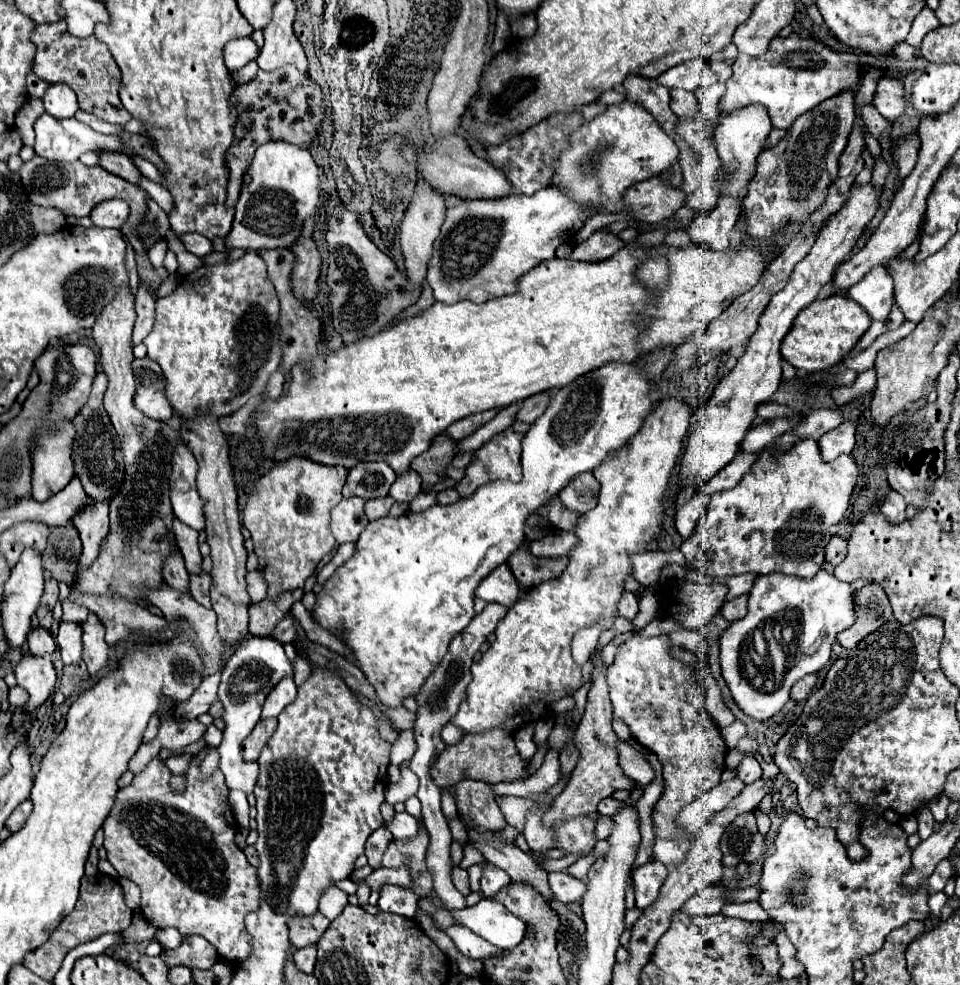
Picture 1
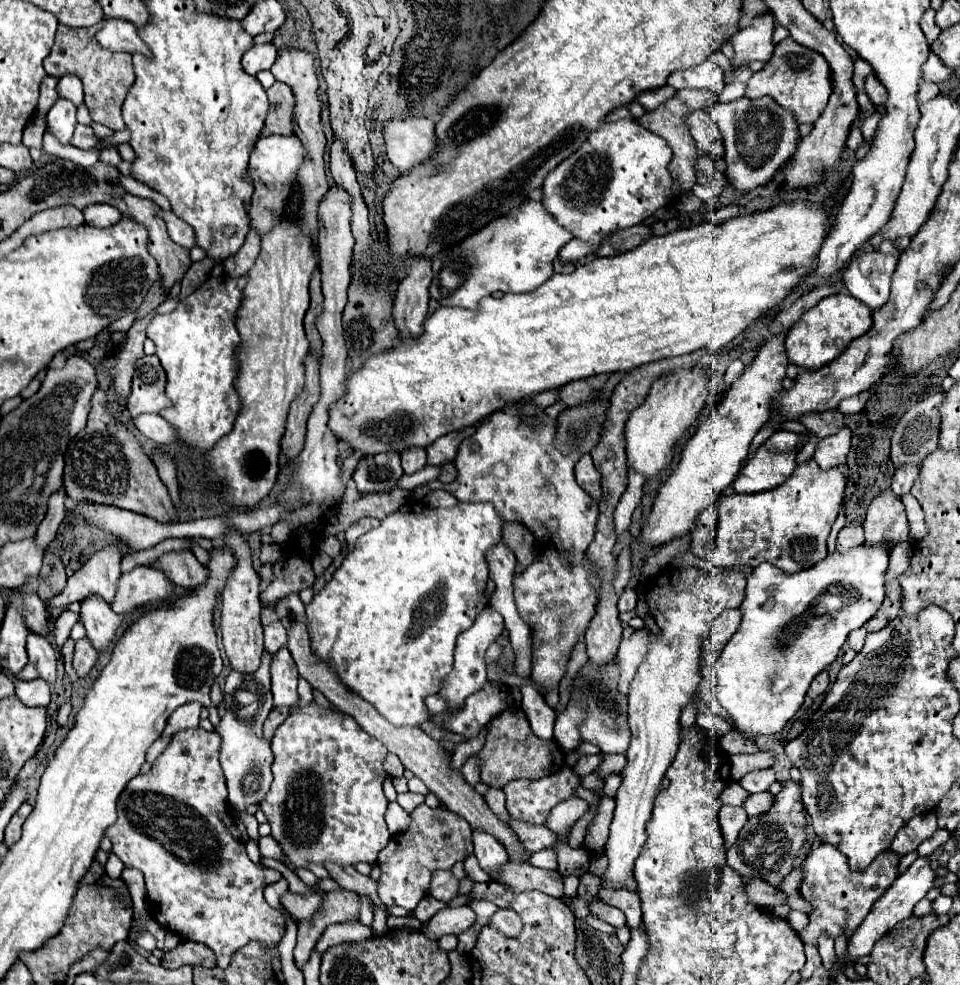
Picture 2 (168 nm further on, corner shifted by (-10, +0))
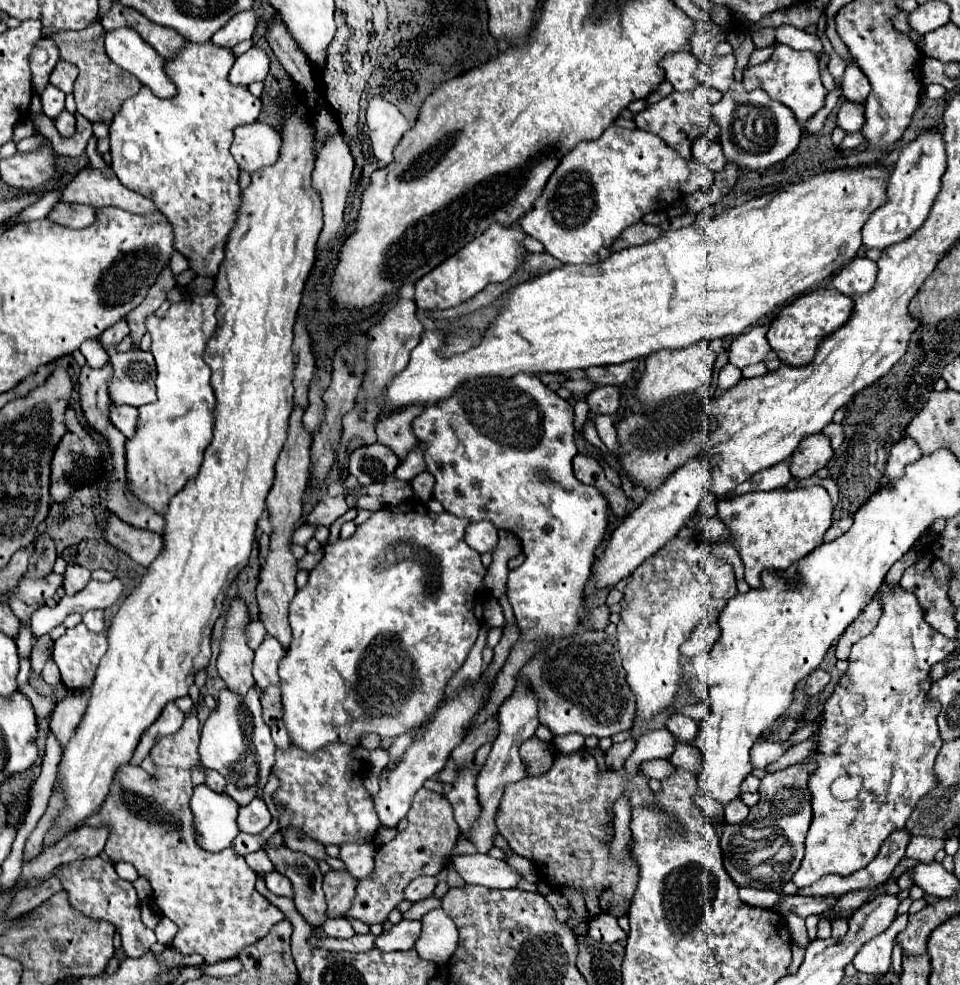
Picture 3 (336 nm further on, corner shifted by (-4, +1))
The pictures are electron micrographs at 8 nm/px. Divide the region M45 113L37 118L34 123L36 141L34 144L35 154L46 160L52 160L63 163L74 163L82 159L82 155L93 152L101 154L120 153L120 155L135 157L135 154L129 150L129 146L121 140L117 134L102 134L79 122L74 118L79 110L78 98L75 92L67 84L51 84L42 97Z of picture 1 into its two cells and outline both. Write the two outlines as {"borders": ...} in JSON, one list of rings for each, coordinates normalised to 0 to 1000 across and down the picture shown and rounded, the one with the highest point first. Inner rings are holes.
{"borders":[[[[53,85],[44,98],[47,115],[59,121],[75,120],[82,112],[81,99],[70,85]]],[[[49,115],[39,120],[35,125],[35,133],[38,143],[35,146],[36,156],[48,162],[54,162],[66,165],[77,165],[85,161],[85,157],[97,154],[105,156],[113,154],[114,156],[125,155],[125,157],[141,159],[141,156],[134,152],[134,148],[126,142],[126,138],[122,136],[106,136],[82,124],[79,120],[59,121]]]]}

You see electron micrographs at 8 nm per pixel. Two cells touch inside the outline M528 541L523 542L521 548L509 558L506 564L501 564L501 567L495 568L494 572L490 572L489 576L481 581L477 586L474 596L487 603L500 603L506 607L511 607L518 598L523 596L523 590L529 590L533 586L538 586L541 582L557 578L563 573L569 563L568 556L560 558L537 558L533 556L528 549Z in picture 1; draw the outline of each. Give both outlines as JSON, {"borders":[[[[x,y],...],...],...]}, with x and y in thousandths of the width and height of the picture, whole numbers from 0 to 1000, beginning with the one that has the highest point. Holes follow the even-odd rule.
{"borders":[[[[550,549],[545,550],[543,556],[528,571],[545,599],[582,586],[593,572],[592,564],[559,566],[551,560],[550,552]]],[[[527,572],[516,577],[515,581],[510,581],[509,585],[501,590],[494,605],[507,612],[518,611],[532,616],[545,605],[545,598]]]]}

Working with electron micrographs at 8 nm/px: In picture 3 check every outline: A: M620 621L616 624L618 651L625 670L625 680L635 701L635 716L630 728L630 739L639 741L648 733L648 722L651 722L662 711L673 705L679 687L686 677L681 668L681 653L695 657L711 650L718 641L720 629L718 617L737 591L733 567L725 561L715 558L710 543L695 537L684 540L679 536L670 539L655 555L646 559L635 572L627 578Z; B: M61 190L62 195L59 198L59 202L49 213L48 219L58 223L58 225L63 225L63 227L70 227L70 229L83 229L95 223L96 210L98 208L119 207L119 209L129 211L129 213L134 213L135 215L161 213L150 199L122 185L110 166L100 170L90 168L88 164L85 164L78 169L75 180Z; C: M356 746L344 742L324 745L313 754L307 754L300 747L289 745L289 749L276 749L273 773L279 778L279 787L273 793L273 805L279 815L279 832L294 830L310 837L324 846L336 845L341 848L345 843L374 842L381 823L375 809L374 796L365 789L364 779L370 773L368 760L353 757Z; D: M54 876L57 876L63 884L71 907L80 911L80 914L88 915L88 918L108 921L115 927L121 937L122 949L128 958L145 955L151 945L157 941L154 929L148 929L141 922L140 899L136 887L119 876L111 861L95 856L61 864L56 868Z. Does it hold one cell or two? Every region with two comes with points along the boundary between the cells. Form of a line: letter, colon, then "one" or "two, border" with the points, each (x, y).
A: two, border (717, 622), (701, 621), (690, 632), (690, 635), (679, 648), (681, 652)
B: two, border (59, 202), (88, 203), (96, 209)
C: one
D: one

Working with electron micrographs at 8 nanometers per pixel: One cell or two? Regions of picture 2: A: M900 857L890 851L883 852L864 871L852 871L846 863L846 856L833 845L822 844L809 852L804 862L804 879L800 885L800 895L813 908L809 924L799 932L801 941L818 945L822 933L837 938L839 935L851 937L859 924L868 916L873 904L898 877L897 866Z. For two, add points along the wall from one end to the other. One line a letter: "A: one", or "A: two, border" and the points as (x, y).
A: one

